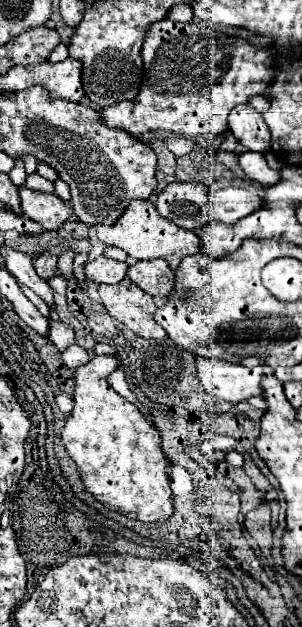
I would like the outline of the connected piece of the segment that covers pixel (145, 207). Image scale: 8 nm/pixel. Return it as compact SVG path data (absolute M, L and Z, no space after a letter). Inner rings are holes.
M132 200L128 210L122 214L122 218L114 224L114 226L94 226L96 228L96 236L98 240L102 240L108 246L118 246L122 248L128 256L136 258L136 260L150 260L150 258L164 258L170 268L176 272L180 260L184 256L196 254L200 252L200 238L190 232L184 230L176 224L172 224L170 220L162 218L156 210L156 206L150 200Z

